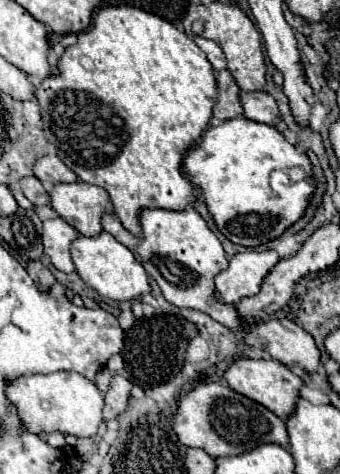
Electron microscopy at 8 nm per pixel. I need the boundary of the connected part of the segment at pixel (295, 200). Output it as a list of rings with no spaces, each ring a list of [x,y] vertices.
[[[244,116],[226,120],[218,126],[210,126],[200,138],[196,148],[190,148],[184,158],[184,174],[192,180],[194,186],[202,188],[204,200],[210,214],[216,220],[218,230],[240,246],[262,246],[284,234],[294,222],[298,222],[316,190],[312,176],[312,162],[306,152],[300,152],[292,146],[274,126],[248,120]]]

